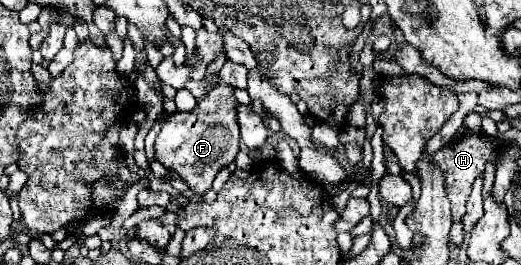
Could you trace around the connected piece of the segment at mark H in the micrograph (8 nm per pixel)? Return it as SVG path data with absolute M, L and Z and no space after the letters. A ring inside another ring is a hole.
M470 112L466 118L464 118L464 124L466 128L470 130L472 136L468 138L460 138L460 140L452 140L450 144L446 144L444 148L440 148L436 154L432 154L432 162L444 172L444 184L446 184L446 196L452 204L452 221L453 225L450 232L450 241L459 246L464 240L464 232L460 218L464 216L466 212L466 200L470 196L470 190L472 190L472 184L476 178L480 178L484 174L484 168L488 162L500 162L502 158L502 150L504 150L504 144L498 140L498 138L488 138L484 136L482 132L482 124L480 124L480 116Z

